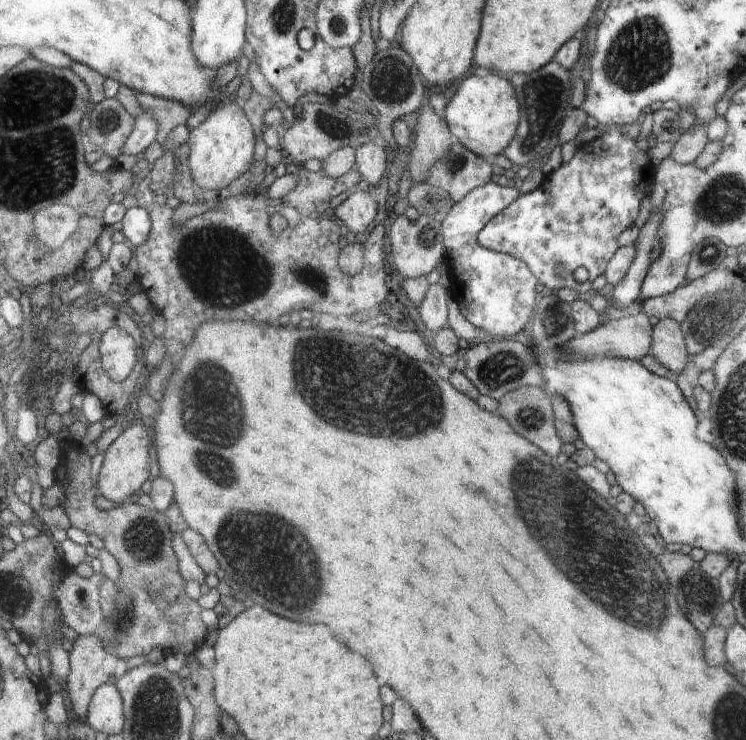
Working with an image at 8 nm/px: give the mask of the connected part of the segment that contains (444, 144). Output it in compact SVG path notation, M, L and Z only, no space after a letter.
M431 105L420 110L415 133L407 170L412 184L420 184L426 182L432 166L448 152L454 138L444 116L437 114Z

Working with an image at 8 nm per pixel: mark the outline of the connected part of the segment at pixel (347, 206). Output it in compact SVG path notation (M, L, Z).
M355 188L353 193L335 210L336 216L350 228L354 234L363 233L380 217L377 202L367 190Z

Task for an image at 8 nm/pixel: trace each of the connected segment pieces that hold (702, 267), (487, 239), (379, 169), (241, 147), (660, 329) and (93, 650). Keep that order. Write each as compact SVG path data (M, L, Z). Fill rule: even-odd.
M706 239L695 248L687 267L687 282L702 278L724 260L726 256L724 243L718 239Z
M621 125L608 127L608 132L586 143L586 150L590 148L592 154L590 172L588 160L582 160L583 150L578 147L570 162L563 162L560 168L546 174L535 190L520 195L506 210L499 212L490 223L487 223L479 232L479 243L484 248L523 260L539 278L540 284L546 288L557 291L560 288L572 288L578 293L588 292L596 276L605 274L604 270L610 258L618 251L616 238L624 228L628 228L636 220L638 208L641 207L640 202L644 198L644 188L648 182L652 182L654 176L648 151L640 152L636 148L636 142L628 138ZM558 266L564 266L566 276L558 276ZM580 266L589 272L589 278L584 283L578 283L574 279L574 270Z
M365 139L355 149L355 167L354 169L362 176L362 179L368 180L370 184L379 184L388 168L387 147L378 145L370 139Z
M234 102L220 104L213 108L199 126L190 132L190 163L194 180L202 190L220 191L234 178L244 174L254 154L254 134L245 112Z
M660 319L653 326L652 346L649 353L670 372L678 374L688 362L689 354L681 324L668 319Z
M99 634L78 636L71 653L72 674L68 678L68 688L72 694L71 702L78 718L87 721L92 701L99 688L110 680L104 670L108 649Z

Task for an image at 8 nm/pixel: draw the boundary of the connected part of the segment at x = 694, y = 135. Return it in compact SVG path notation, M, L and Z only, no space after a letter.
M693 123L682 136L676 140L672 148L671 158L678 164L691 164L702 154L708 144L706 124Z

